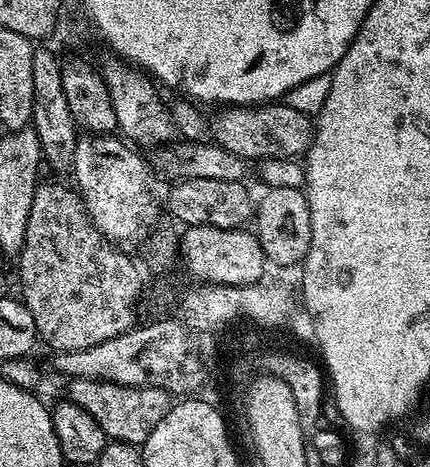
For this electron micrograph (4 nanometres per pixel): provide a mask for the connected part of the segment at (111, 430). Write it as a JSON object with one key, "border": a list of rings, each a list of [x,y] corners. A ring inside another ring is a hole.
{"border":[[[85,377],[70,380],[68,384],[70,384],[69,393],[67,393],[68,400],[83,407],[83,411],[87,411],[87,415],[91,415],[91,419],[95,419],[95,423],[99,423],[99,427],[103,427],[109,441],[122,441],[138,447],[144,445],[147,435],[151,435],[151,431],[155,431],[155,427],[159,427],[159,419],[163,419],[163,415],[167,415],[171,404],[170,394],[153,386],[121,386],[114,382]]]}

